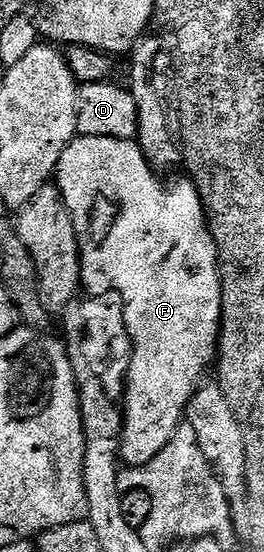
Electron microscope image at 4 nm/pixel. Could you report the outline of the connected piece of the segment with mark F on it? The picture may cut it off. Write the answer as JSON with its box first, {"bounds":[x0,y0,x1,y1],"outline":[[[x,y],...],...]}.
{"bounds":[57,136,223,468],"outline":[[[76,136],[65,148],[57,171],[59,192],[79,237],[79,277],[86,293],[115,291],[124,300],[127,330],[134,346],[126,385],[140,386],[140,390],[131,390],[122,397],[120,455],[131,468],[152,462],[184,421],[187,406],[204,381],[207,365],[216,361],[219,325],[223,319],[219,249],[207,227],[201,196],[190,177],[182,176],[168,190],[158,177],[160,175],[147,162],[138,144],[115,138]]]}

